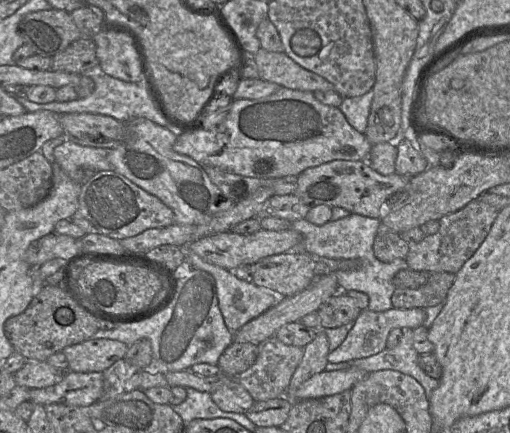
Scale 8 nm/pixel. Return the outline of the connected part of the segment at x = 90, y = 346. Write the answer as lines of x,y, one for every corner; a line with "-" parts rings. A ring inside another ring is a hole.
88,339
62,350
68,371
90,373
103,372
116,361
124,359
128,346
111,339

